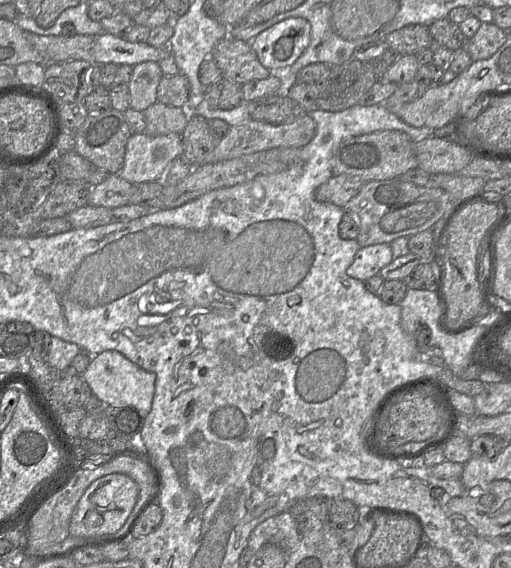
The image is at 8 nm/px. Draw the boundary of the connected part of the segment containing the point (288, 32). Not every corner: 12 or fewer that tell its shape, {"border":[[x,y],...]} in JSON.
{"border":[[285,19],[250,43],[269,70],[290,68],[311,25]]}

